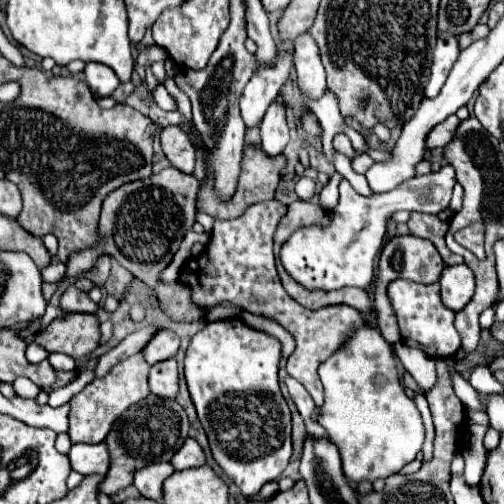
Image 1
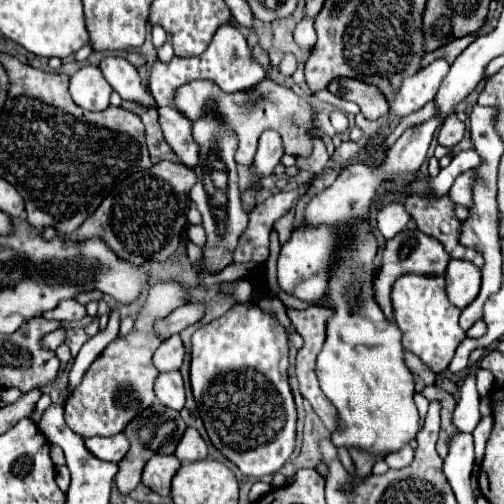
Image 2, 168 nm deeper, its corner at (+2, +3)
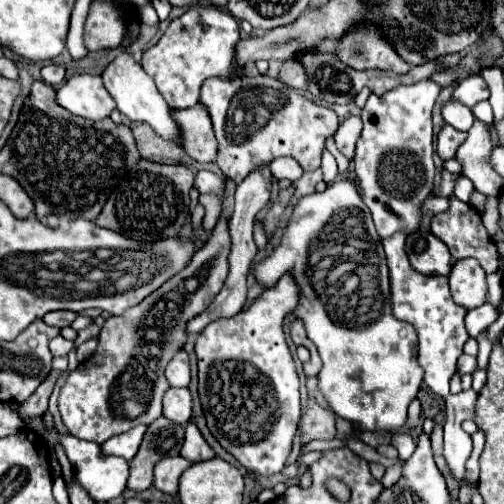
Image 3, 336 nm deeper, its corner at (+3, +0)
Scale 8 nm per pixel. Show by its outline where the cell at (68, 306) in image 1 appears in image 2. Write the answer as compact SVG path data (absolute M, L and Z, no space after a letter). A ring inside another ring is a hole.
M61 301L55 309L47 311L45 319L57 319L57 321L81 321L85 317L85 307L77 301Z

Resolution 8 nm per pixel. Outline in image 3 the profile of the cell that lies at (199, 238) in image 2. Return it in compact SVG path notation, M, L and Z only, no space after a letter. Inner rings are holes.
M200 196L198 202L204 206L204 218L202 218L202 228L206 234L212 232L216 220L218 220L218 214L220 214L220 202L214 198L214 196Z

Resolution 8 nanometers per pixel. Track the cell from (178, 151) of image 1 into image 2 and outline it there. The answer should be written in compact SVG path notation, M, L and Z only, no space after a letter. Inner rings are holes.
M159 107L159 123L165 135L165 141L171 145L179 161L187 167L195 167L199 161L199 147L193 139L193 123L181 115L175 107Z

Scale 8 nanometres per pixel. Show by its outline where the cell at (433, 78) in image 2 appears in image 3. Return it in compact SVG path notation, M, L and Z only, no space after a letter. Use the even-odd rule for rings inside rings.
M426 78L416 84L402 84L382 96L370 94L362 108L364 130L356 142L354 172L360 196L372 212L376 230L382 238L398 230L406 234L418 230L420 204L432 194L434 162L432 162L432 108L440 94L440 86Z

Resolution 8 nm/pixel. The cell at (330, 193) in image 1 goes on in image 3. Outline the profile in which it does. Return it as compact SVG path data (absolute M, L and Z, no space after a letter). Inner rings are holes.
M472 74L472 76L468 76L466 80L462 80L454 88L454 92L452 92L450 98L456 100L456 102L460 102L460 104L464 104L464 106L468 106L468 108L472 108L476 102L486 100L488 96L490 96L490 92L488 92L488 86L486 86L484 78L480 74Z

